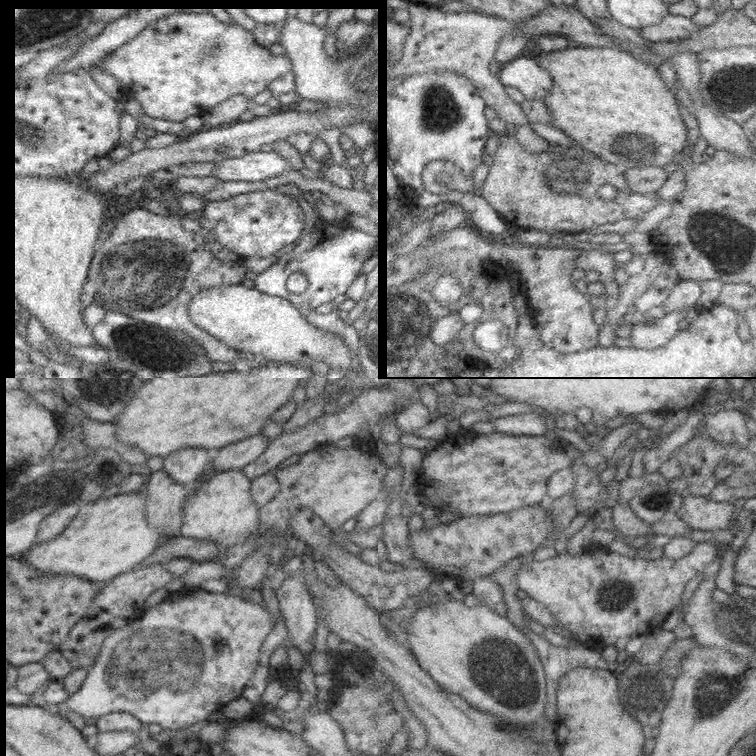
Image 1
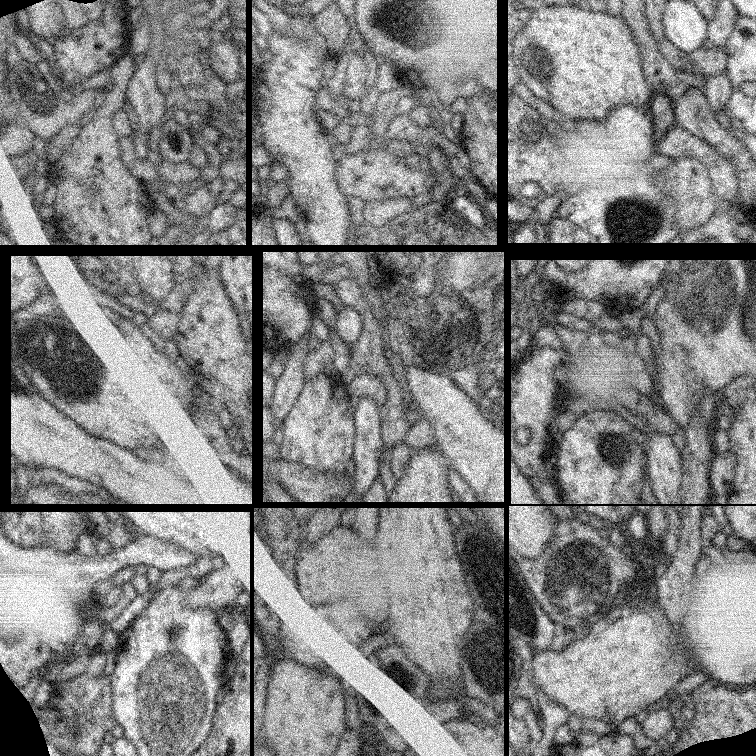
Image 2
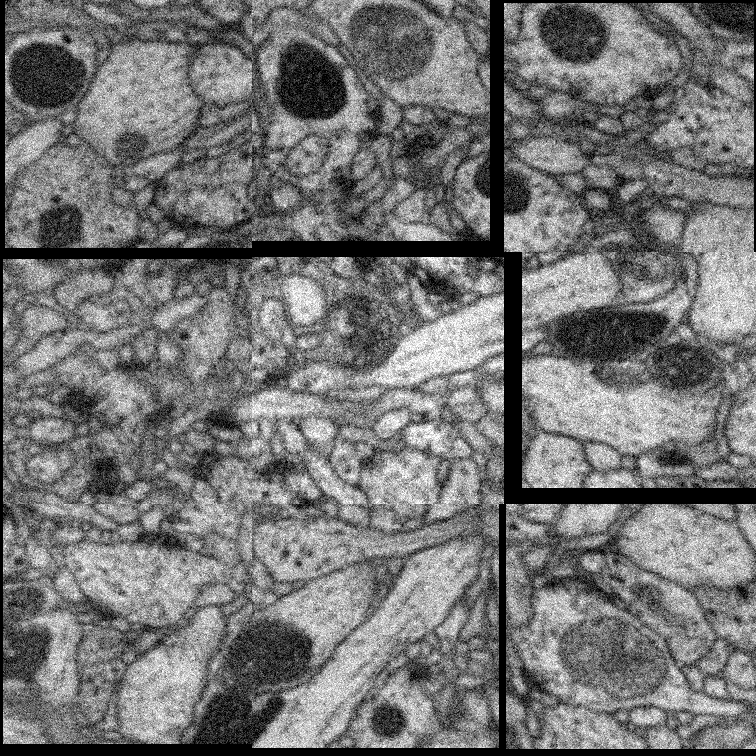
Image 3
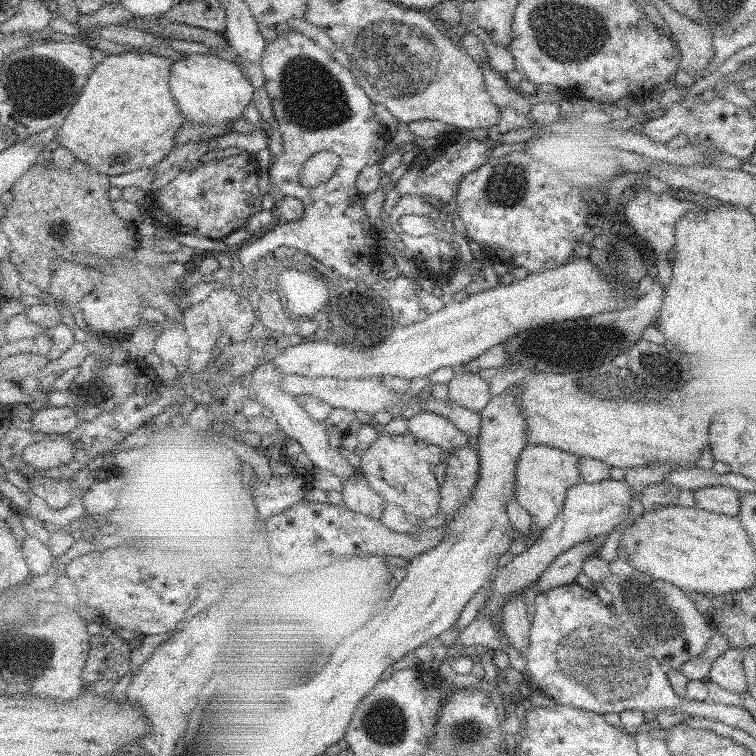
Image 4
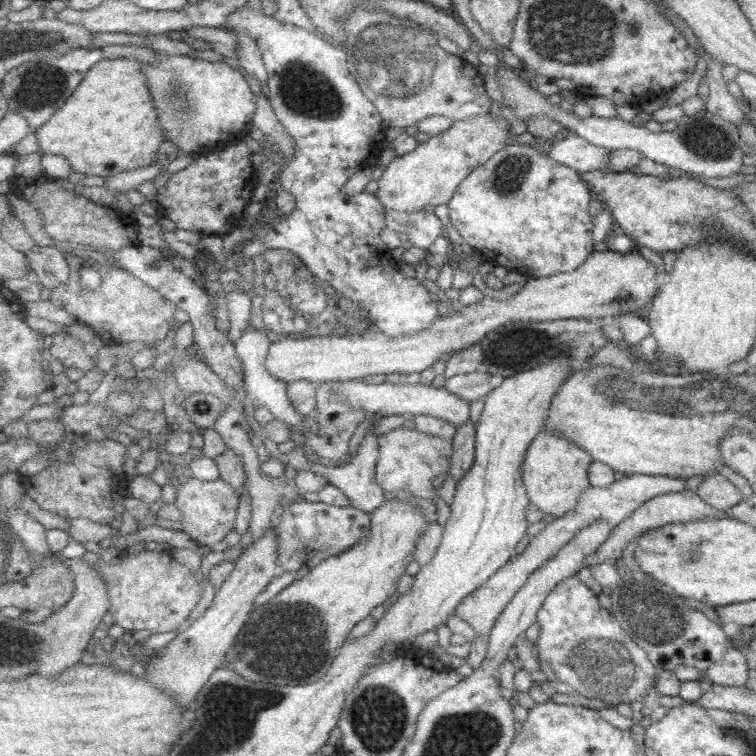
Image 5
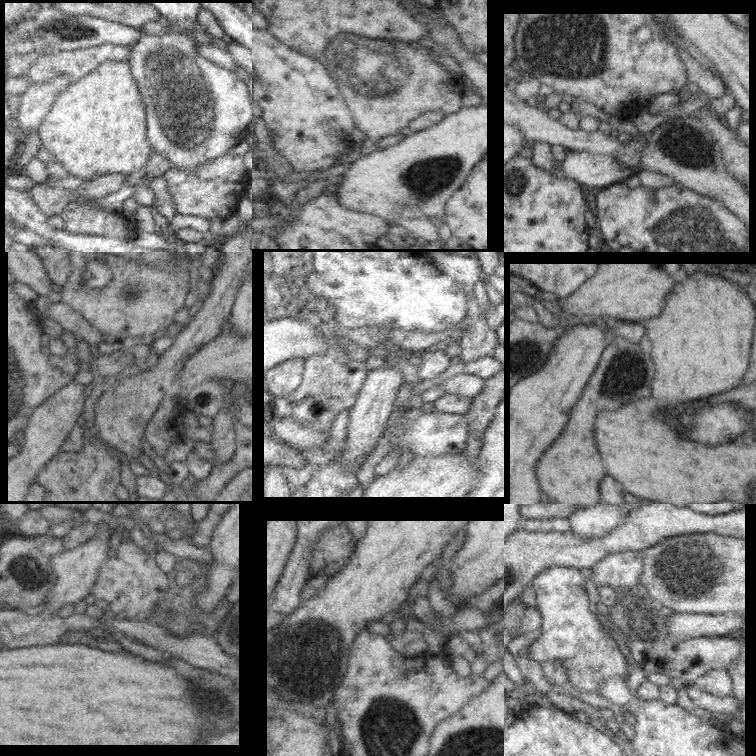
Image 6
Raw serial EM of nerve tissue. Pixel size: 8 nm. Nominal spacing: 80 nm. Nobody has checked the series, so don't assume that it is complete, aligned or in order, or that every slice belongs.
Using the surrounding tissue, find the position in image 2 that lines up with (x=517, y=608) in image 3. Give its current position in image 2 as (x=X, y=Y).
(x=185, y=602)

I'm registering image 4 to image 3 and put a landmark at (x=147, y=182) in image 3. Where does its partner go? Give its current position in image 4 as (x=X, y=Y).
(x=140, y=192)

